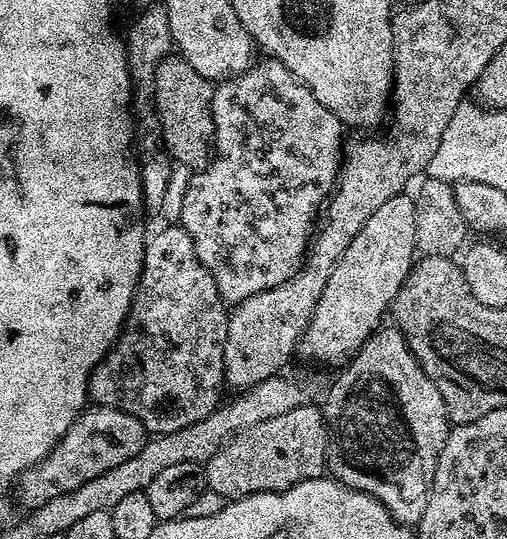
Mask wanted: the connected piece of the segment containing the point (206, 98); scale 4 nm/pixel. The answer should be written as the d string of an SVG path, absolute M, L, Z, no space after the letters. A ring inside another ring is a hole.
M180 55L164 57L155 71L153 108L157 111L166 150L178 165L197 167L210 156L214 88L214 82L199 75L199 71Z

